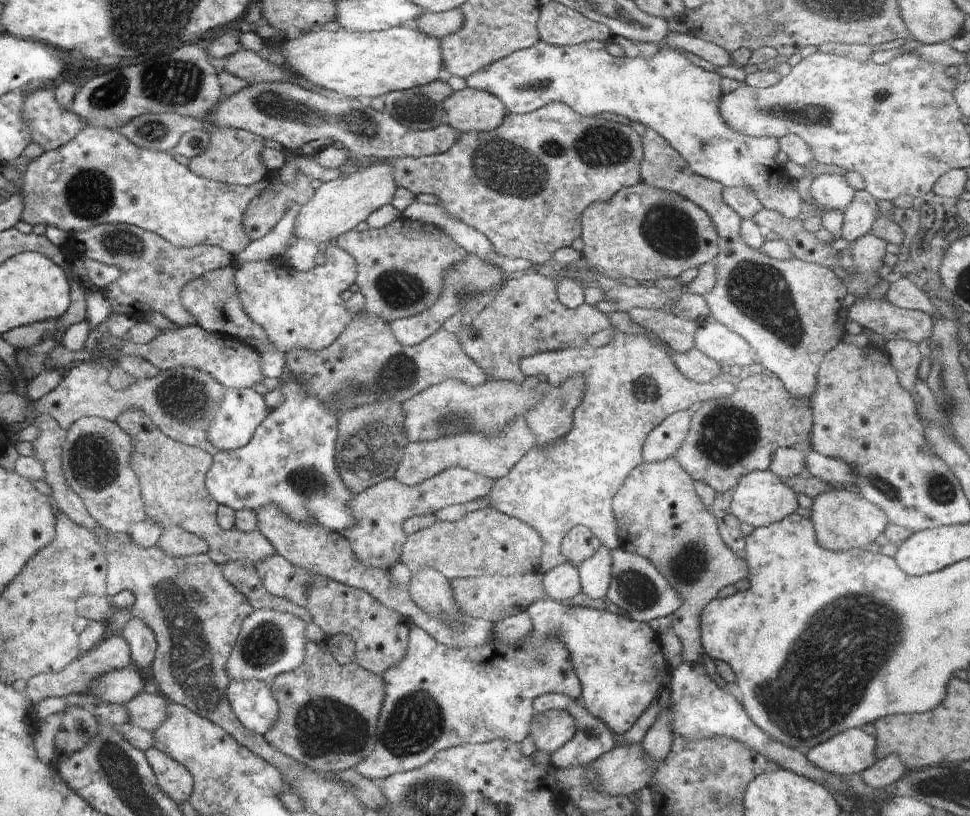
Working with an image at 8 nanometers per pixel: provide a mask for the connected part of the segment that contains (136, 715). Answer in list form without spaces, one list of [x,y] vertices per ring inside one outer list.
[[[142,689],[141,693],[123,706],[129,715],[128,723],[152,732],[156,731],[169,715],[168,700],[160,692],[152,695]]]

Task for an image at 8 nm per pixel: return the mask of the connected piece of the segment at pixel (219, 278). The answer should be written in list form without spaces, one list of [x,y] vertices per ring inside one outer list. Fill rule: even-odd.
[[[230,264],[228,266],[218,268],[216,272],[208,272],[208,274],[200,276],[200,278],[192,280],[192,282],[190,282],[190,284],[186,284],[186,286],[184,286],[184,290],[182,290],[182,306],[184,306],[184,308],[186,308],[186,310],[188,310],[188,312],[190,312],[190,314],[198,320],[198,325],[202,329],[205,329],[206,332],[223,335],[238,342],[246,342],[248,338],[255,338],[264,344],[268,343],[268,345],[272,346],[270,348],[272,350],[274,347],[268,339],[266,331],[264,331],[264,329],[256,323],[256,321],[252,321],[242,307],[238,287],[236,286],[234,279],[235,271],[236,267],[233,264]]]

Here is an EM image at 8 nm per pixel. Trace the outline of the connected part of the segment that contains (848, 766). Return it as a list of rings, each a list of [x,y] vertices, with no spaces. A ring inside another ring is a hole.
[[[861,728],[845,730],[813,746],[807,759],[820,770],[836,776],[861,773],[876,761],[877,739]]]

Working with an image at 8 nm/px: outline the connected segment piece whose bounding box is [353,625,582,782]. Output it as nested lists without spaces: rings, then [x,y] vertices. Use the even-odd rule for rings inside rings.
[[[416,625],[409,632],[408,654],[384,672],[385,700],[377,724],[373,754],[361,760],[353,769],[364,778],[381,782],[387,776],[420,768],[429,763],[441,750],[466,743],[480,744],[496,739],[520,743],[529,735],[530,721],[535,715],[533,700],[544,693],[560,693],[579,702],[581,682],[574,672],[569,653],[561,639],[551,635],[544,641],[529,635],[516,645],[496,639],[477,649],[447,649]]]

